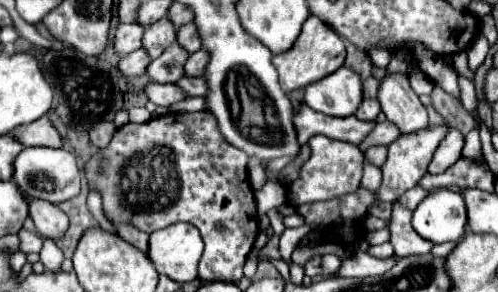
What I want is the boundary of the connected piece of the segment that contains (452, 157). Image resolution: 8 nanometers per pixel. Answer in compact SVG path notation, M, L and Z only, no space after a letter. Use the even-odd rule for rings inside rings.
M450 129L446 133L446 137L442 139L442 143L438 145L438 149L428 165L428 173L432 173L432 175L444 173L452 163L456 163L460 159L462 147L464 147L464 137L458 131Z

